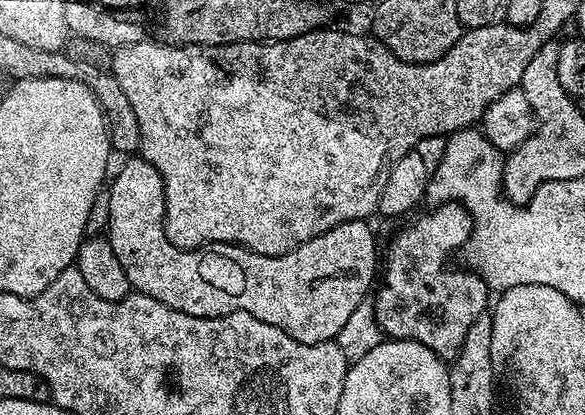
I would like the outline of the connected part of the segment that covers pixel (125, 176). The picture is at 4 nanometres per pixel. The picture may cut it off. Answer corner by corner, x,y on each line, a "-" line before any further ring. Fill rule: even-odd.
140,158
126,160
129,161
118,170
117,177
113,180
113,185
111,185
111,180
107,188
109,201
111,202
107,239
111,250
115,250
115,258
119,258
119,266
123,266
123,274
127,274
127,282
133,292
142,292
145,296
155,298
155,302
163,302
163,306
167,306
171,310
179,310
183,314
191,314
192,316
226,316
232,312
246,312
255,318
259,318
259,322
267,322
267,326
275,326
279,330
283,330
283,334
287,334
300,344
328,344
336,341
339,330
343,330
347,318
351,318
351,314
355,314
355,310
360,304
366,303
367,297
370,295
371,289
379,276
379,248
377,252
377,240
373,237
372,230
368,228
370,225
366,221
352,220
351,222
343,222
339,226
335,226
331,230
327,230
323,234
303,242
303,246
299,246
282,256
255,254
254,252
248,252
246,248
242,248
239,244
211,244
192,250
177,248
165,233
165,191
163,190
163,178
159,174
159,170
155,170
155,166
151,166
151,162

